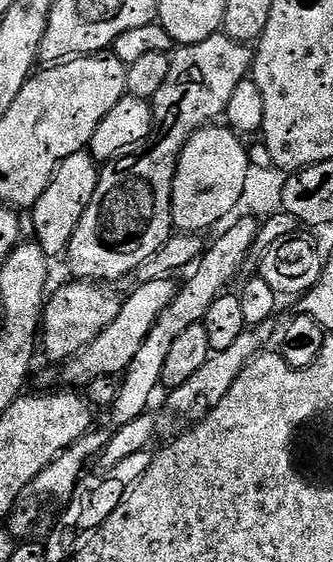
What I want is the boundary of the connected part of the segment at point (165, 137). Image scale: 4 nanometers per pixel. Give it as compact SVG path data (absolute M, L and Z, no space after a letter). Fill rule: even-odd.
M218 33L207 37L207 41L199 41L198 43L190 43L188 45L181 45L172 52L171 55L171 73L167 73L167 81L163 81L163 89L159 89L159 93L153 96L151 102L153 104L153 118L155 126L153 132L144 143L136 146L131 151L126 151L123 155L118 155L116 159L106 162L100 168L99 178L97 181L97 188L91 197L89 207L83 213L81 224L77 226L77 231L73 235L73 240L69 242L69 249L67 252L67 259L73 262L73 271L78 280L81 281L111 281L107 279L121 279L124 275L132 276L144 262L152 258L154 254L174 234L175 228L173 226L173 178L177 172L177 161L181 158L181 150L189 144L189 139L192 138L197 131L204 127L210 126L214 121L220 120L227 109L227 101L231 101L231 93L235 93L235 88L244 81L250 74L253 66L254 52L249 51L244 42L239 39L233 39L224 33Z

